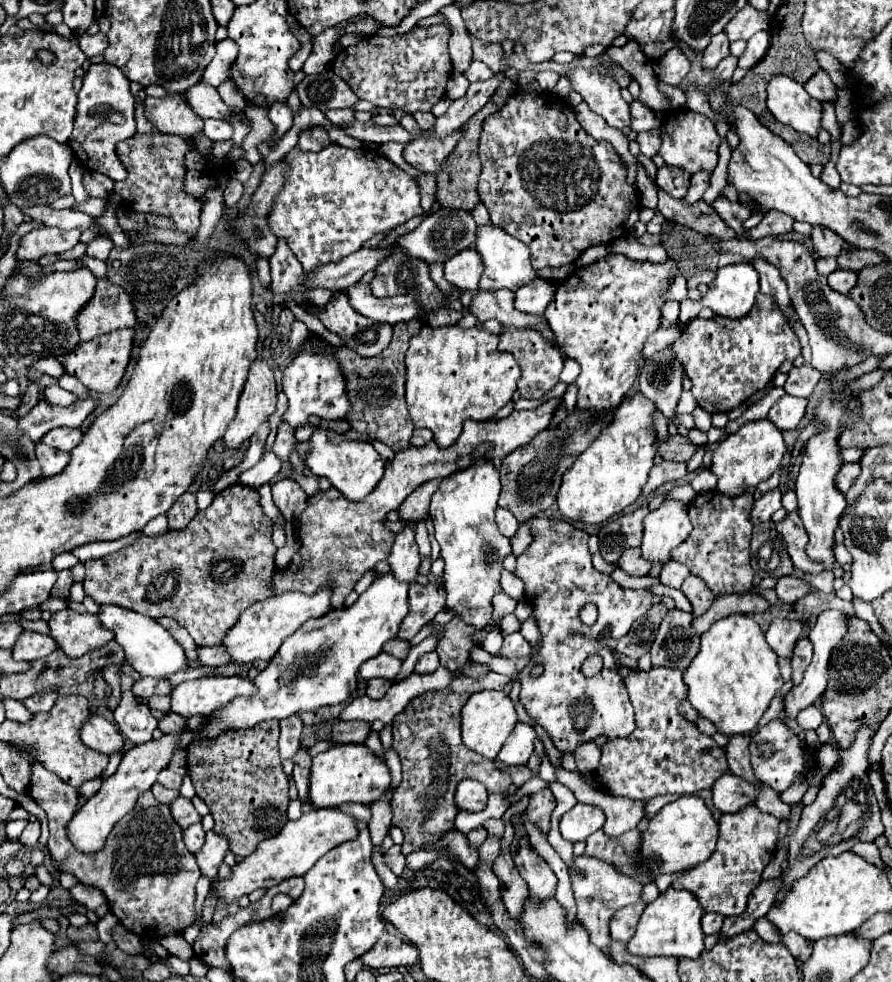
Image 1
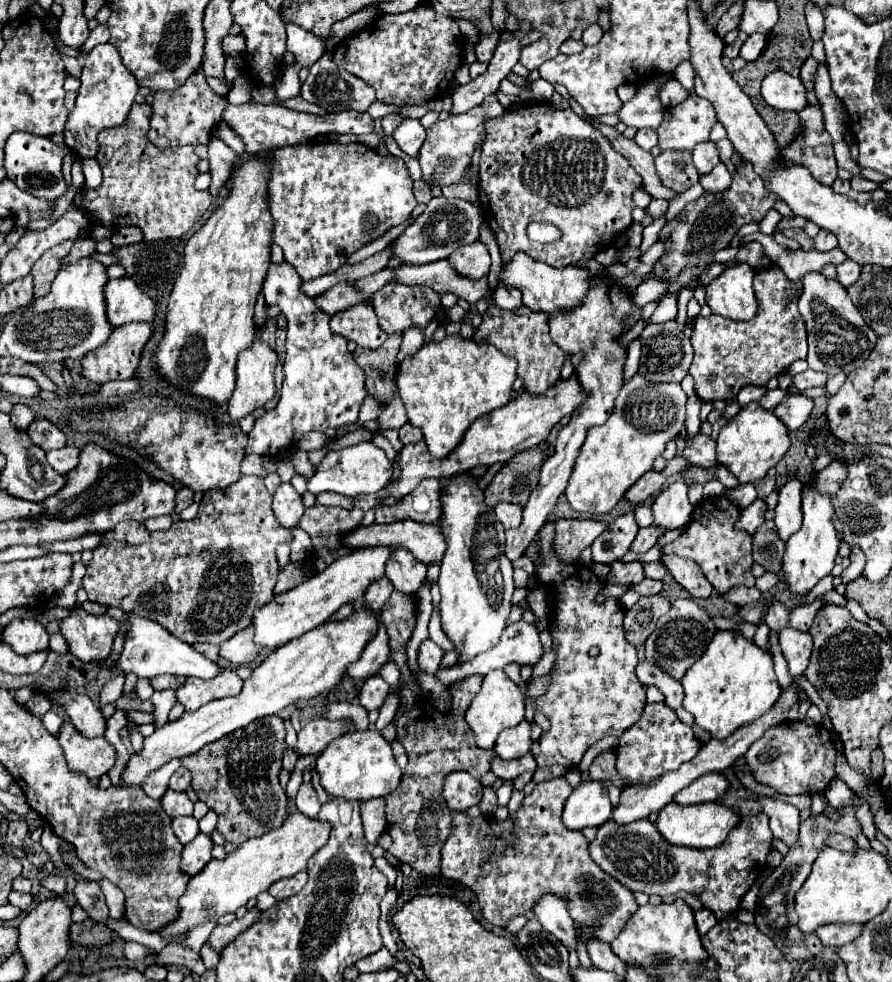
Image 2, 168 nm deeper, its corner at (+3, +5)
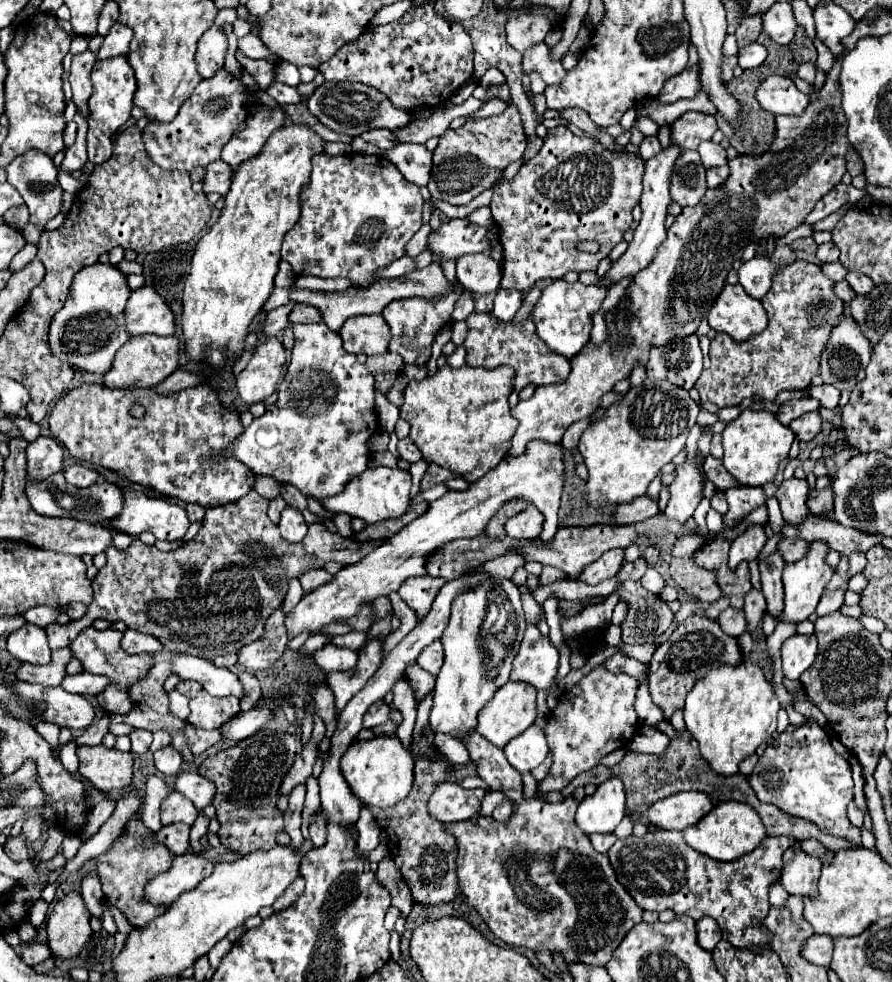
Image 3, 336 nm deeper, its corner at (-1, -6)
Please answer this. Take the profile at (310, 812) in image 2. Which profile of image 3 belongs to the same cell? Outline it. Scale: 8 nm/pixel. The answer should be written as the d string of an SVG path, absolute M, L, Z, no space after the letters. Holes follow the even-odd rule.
M319 811L313 813L311 817L313 817L313 823L309 825L309 837L315 843L315 847L321 847L325 843L325 835L327 835L327 831L325 831L325 819L319 815Z

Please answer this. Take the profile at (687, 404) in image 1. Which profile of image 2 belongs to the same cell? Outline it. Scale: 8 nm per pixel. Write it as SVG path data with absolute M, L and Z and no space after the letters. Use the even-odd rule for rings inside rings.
M635 374L623 384L615 412L603 426L587 430L587 438L577 456L565 496L573 510L589 514L607 514L623 498L623 494L653 468L665 444L673 440L685 426L687 394L681 384L655 384Z

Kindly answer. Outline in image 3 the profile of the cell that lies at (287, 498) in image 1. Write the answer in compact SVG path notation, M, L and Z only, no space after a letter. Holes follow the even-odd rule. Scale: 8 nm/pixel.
M285 507L281 521L279 521L279 531L285 541L299 543L307 533L307 523L305 523L301 511L295 507Z

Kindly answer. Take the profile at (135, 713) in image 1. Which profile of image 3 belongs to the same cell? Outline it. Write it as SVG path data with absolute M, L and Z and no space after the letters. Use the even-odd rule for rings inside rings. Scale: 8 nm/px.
M149 775L145 783L145 797L143 797L143 809L141 819L151 831L159 831L163 825L159 821L159 811L163 799L171 793L171 787L157 775Z

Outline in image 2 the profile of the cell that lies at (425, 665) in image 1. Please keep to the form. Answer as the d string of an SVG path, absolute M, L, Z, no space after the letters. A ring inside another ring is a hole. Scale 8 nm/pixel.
M425 640L421 642L419 646L419 666L429 672L429 674L435 674L437 668L439 668L439 662L443 658L443 650L433 642L433 640Z

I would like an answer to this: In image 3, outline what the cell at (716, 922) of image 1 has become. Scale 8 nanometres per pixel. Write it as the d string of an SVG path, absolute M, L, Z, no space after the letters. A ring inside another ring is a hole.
M703 917L697 921L697 941L703 949L713 951L713 947L721 941L721 931L719 931L719 925L715 923L715 919Z

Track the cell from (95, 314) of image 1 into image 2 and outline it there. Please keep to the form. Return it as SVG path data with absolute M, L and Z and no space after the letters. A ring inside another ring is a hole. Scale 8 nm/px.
M129 276L119 280L109 280L105 288L107 318L113 326L123 326L129 322L153 322L155 302L137 286Z

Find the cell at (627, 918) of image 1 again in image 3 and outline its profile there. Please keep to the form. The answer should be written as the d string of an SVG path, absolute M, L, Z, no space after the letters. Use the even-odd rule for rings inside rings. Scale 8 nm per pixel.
M475 731L461 741L467 747L471 759L477 763L479 777L489 785L489 789L503 791L507 799L517 803L517 809L507 823L499 823L481 815L473 815L471 819L459 823L445 823L445 831L457 839L457 875L461 893L477 909L493 935L507 945L527 947L531 951L541 947L547 947L549 951L559 949L567 963L605 965L627 931L641 921L643 909L617 881L607 855L597 853L589 843L589 837L575 825L575 811L579 805L577 799L573 795L559 803L545 803L539 797L525 799L521 773L507 763L503 749L491 745Z

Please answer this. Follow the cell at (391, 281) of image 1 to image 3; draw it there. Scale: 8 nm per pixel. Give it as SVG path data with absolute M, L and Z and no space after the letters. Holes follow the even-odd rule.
M459 285L455 293L451 293L449 297L445 297L445 299L437 301L437 303L429 303L429 301L419 299L419 297L391 301L391 303L383 309L383 319L387 321L387 325L389 325L389 329L391 329L389 351L391 351L391 353L399 353L407 365L411 365L411 363L423 365L423 363L431 357L431 343L433 343L435 335L439 333L439 329L441 329L445 323L451 321L453 305L455 305L455 301L459 299L461 293L463 293L463 287Z

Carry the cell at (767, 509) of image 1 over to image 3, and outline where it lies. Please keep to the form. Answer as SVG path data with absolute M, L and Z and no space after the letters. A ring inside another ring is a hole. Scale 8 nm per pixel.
M749 525L739 537L735 537L735 541L731 543L731 551L729 551L729 565L731 569L735 569L739 565L739 561L747 559L757 559L761 547L765 545L767 535L763 525Z

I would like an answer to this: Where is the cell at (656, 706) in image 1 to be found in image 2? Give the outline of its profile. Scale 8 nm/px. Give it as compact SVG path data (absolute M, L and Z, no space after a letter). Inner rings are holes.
M647 704L641 720L621 736L621 744L615 748L617 772L631 784L647 784L653 778L659 778L661 774L691 760L699 748L701 742L695 738L693 730L685 726L667 704Z

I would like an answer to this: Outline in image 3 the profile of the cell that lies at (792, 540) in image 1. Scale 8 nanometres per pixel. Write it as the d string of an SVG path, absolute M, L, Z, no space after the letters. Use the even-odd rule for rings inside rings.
M793 477L779 485L775 497L779 499L785 523L803 523L803 519L809 513L807 511L807 495L809 495L809 487L807 487L805 479Z

